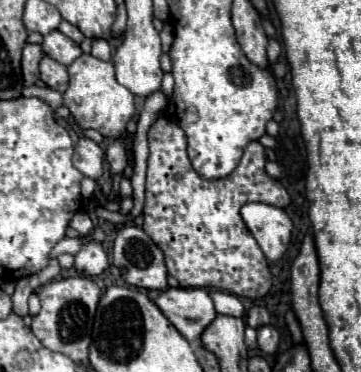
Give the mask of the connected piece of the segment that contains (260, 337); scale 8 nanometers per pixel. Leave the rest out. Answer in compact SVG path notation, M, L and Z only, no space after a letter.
M263 325L257 329L257 343L263 353L275 353L279 345L279 333L273 325Z

